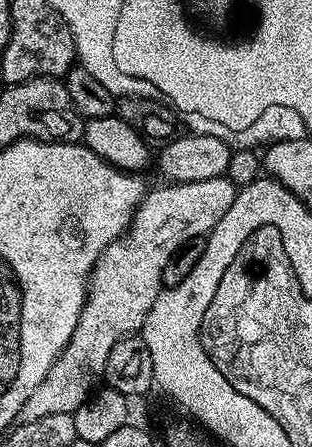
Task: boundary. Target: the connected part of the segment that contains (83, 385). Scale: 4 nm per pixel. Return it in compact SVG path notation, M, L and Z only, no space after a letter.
M227 176L199 179L195 183L171 182L163 186L154 192L153 189L146 191L124 236L111 242L95 262L79 322L67 346L57 355L51 370L47 370L47 378L43 378L43 382L35 386L31 398L23 402L23 410L17 415L20 423L35 422L51 414L72 414L90 398L105 375L111 346L125 336L140 333L143 328L152 303L163 289L161 275L168 259L183 242L210 233L231 208L238 193L237 186Z

